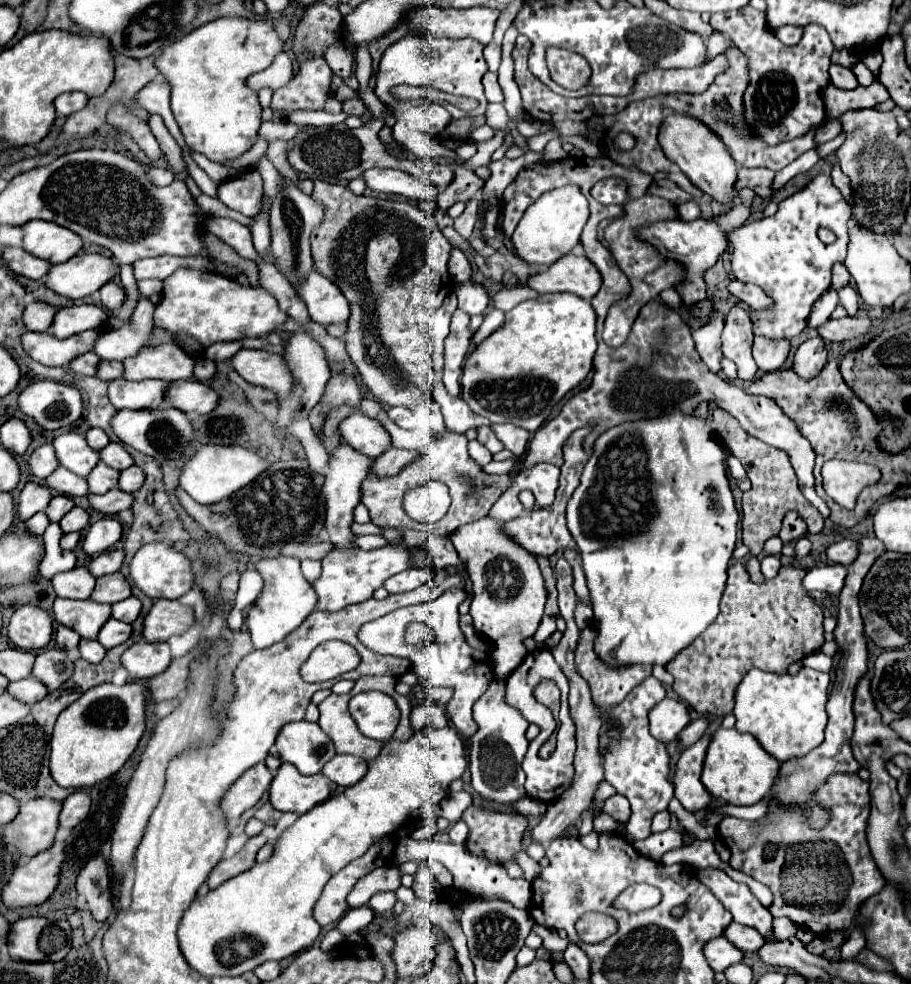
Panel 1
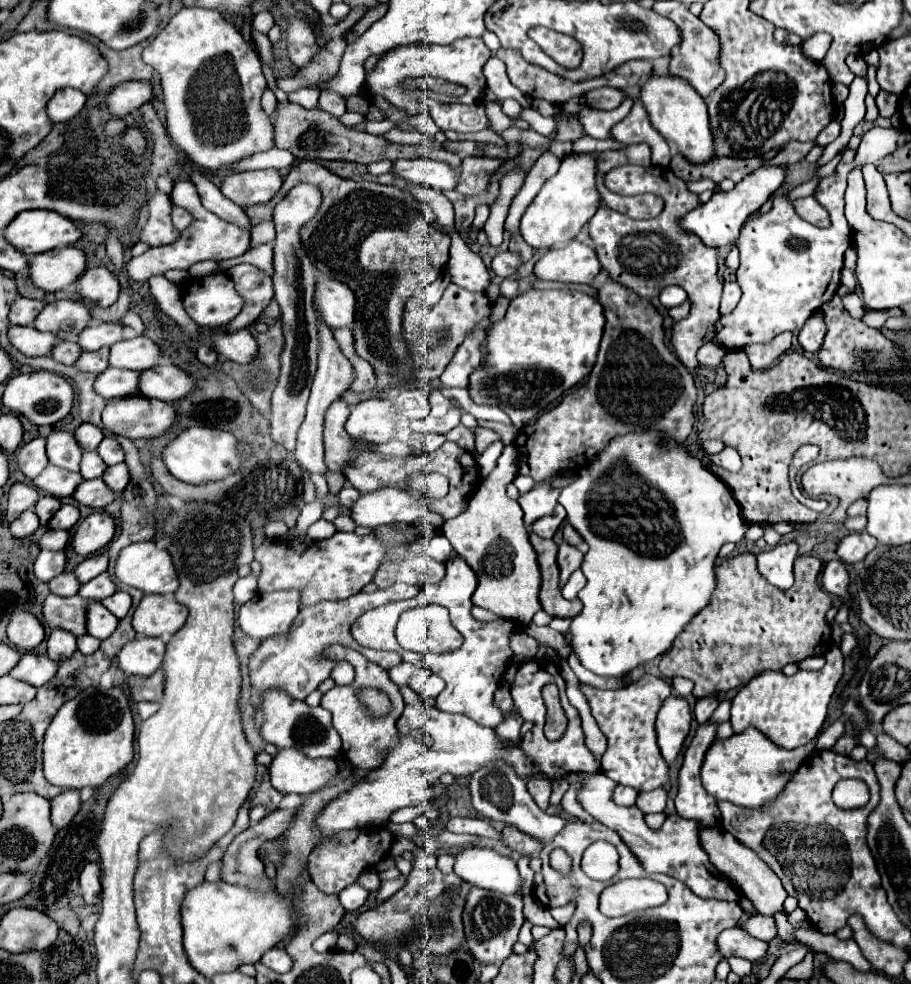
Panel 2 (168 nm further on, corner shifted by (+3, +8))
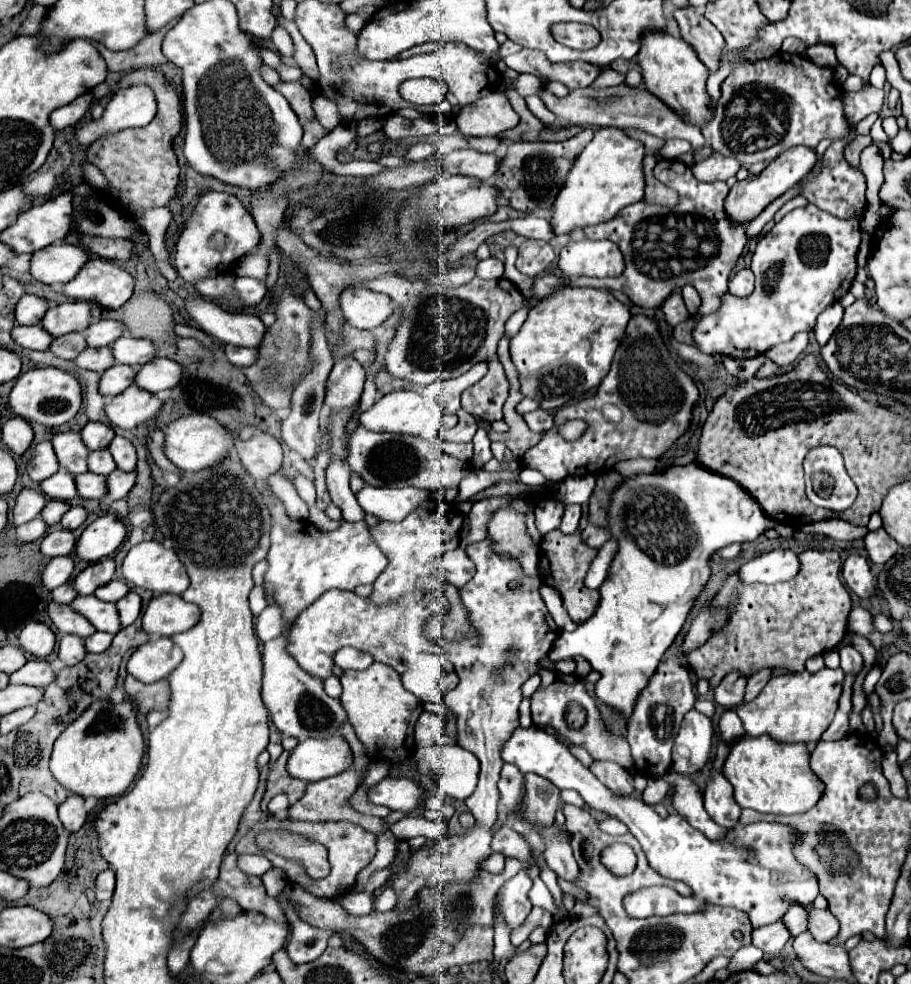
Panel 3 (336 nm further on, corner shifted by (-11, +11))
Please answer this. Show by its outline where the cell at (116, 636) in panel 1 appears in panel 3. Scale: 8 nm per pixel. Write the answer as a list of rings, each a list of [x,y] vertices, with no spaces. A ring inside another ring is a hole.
[[[80,595],[70,605],[76,611],[80,611],[80,615],[84,615],[98,631],[106,631],[106,633],[116,635],[122,629],[120,615],[118,615],[118,609],[114,603],[100,601],[94,595]]]

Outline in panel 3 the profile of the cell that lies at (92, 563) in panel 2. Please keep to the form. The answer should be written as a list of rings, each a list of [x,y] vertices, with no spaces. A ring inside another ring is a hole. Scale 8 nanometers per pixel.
[[[106,557],[98,563],[92,563],[90,567],[86,567],[76,579],[74,579],[74,587],[80,595],[90,595],[94,593],[96,587],[106,585],[108,581],[112,581],[116,571],[116,563],[112,557]]]

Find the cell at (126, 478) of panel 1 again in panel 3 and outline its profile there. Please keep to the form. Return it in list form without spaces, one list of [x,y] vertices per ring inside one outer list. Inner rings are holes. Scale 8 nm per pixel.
[[[114,469],[108,475],[108,501],[124,499],[136,483],[136,471],[118,471]]]

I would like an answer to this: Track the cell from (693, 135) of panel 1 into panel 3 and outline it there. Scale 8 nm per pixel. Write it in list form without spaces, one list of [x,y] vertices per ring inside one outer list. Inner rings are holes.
[[[670,33],[662,35],[646,35],[642,41],[642,51],[638,53],[638,67],[644,77],[644,87],[656,95],[662,103],[666,103],[682,121],[704,127],[708,121],[712,121],[714,113],[710,109],[710,95],[706,91],[706,79],[708,71],[704,63],[694,55],[694,49],[682,41],[672,37]]]

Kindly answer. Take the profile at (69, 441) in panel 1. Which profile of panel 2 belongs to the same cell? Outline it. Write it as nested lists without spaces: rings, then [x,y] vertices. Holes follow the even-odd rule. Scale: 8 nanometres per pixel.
[[[54,430],[46,438],[46,456],[48,462],[72,472],[78,472],[80,458],[82,458],[82,448],[76,444],[74,436],[64,430]]]

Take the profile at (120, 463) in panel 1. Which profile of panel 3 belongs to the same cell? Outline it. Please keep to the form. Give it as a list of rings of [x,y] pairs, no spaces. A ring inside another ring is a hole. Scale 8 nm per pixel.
[[[114,437],[108,449],[110,449],[118,469],[122,469],[122,471],[134,471],[134,467],[136,467],[136,451],[134,451],[134,445],[128,439]]]

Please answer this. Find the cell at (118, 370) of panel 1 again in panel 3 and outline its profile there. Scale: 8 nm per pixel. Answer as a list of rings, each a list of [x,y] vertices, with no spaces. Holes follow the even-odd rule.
[[[86,347],[86,351],[82,351],[82,355],[78,355],[76,363],[82,369],[90,369],[90,371],[102,373],[102,371],[114,367],[116,359],[112,355],[112,347],[100,347],[100,349]]]

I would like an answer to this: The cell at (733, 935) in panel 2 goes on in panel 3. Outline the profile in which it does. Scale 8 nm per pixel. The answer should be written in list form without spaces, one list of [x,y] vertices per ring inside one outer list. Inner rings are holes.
[[[770,923],[766,927],[758,927],[752,931],[752,945],[762,949],[768,955],[776,955],[784,949],[790,933],[786,931],[784,923]]]

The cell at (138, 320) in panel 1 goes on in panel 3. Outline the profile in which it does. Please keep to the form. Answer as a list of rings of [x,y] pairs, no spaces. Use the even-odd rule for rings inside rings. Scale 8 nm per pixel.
[[[102,319],[98,323],[92,323],[84,331],[84,335],[86,335],[88,347],[106,347],[106,345],[112,345],[116,339],[120,339],[122,335],[126,335],[126,327],[120,321]]]

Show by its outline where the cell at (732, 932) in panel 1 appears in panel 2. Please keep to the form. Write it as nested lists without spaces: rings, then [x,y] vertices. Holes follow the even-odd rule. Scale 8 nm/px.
[[[754,914],[750,916],[742,928],[752,934],[754,938],[760,938],[760,940],[772,940],[776,936],[776,922],[774,922],[774,916],[762,916],[762,914]]]

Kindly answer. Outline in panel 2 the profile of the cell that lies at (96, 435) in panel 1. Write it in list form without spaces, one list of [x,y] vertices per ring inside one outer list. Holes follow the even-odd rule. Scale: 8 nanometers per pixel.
[[[80,424],[76,428],[76,432],[74,432],[74,438],[76,438],[76,442],[78,442],[80,448],[84,448],[84,450],[96,450],[98,444],[100,444],[100,440],[104,438],[104,434],[102,434],[100,428],[96,428],[92,424]]]

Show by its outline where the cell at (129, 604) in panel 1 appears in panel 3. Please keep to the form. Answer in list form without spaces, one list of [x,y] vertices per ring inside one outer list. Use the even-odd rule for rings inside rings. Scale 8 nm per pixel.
[[[128,591],[120,601],[116,601],[116,607],[118,607],[118,613],[120,613],[122,627],[128,627],[140,615],[142,599],[140,599],[140,595],[136,591]]]

